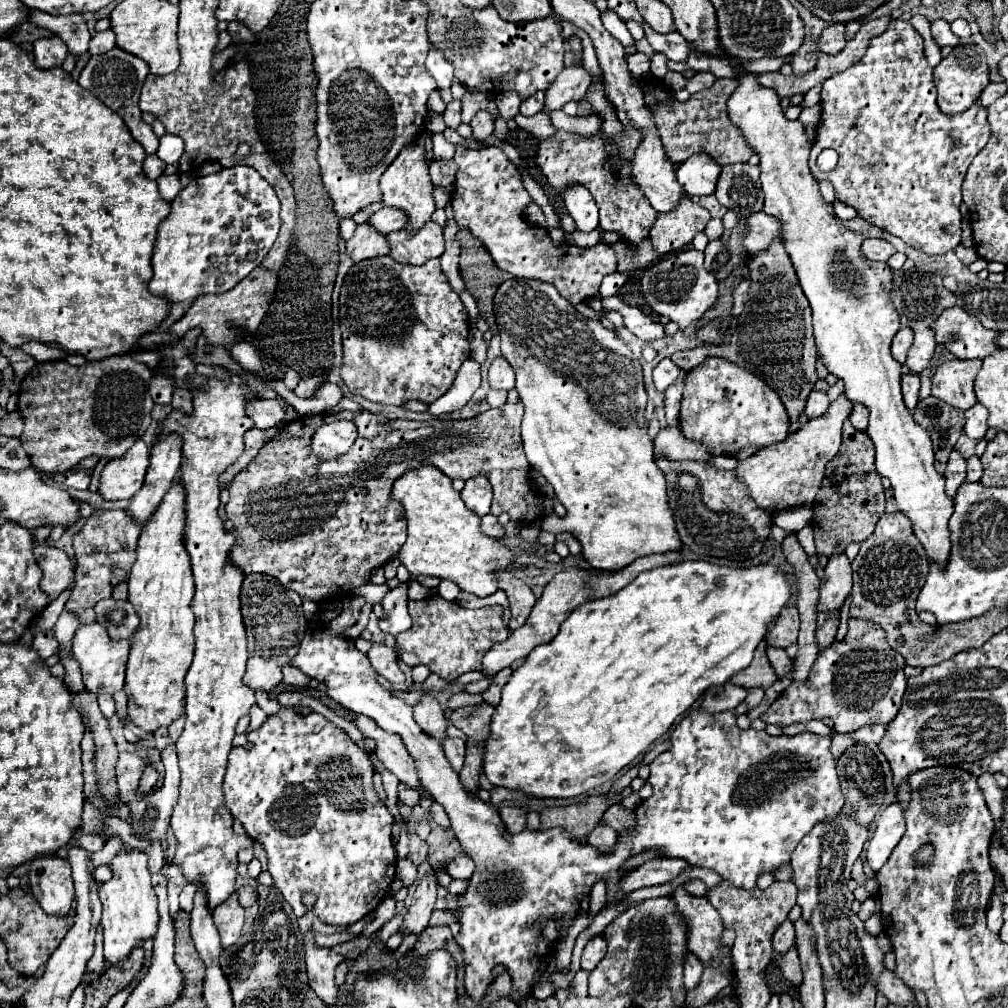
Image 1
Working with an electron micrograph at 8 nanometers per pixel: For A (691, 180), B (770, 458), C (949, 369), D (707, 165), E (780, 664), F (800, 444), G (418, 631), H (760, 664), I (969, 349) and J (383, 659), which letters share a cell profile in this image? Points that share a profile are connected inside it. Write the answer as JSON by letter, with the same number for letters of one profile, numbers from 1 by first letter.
{"A":1,"B":2,"C":3,"D":1,"E":4,"F":2,"G":5,"H":6,"I":7,"J":8}

